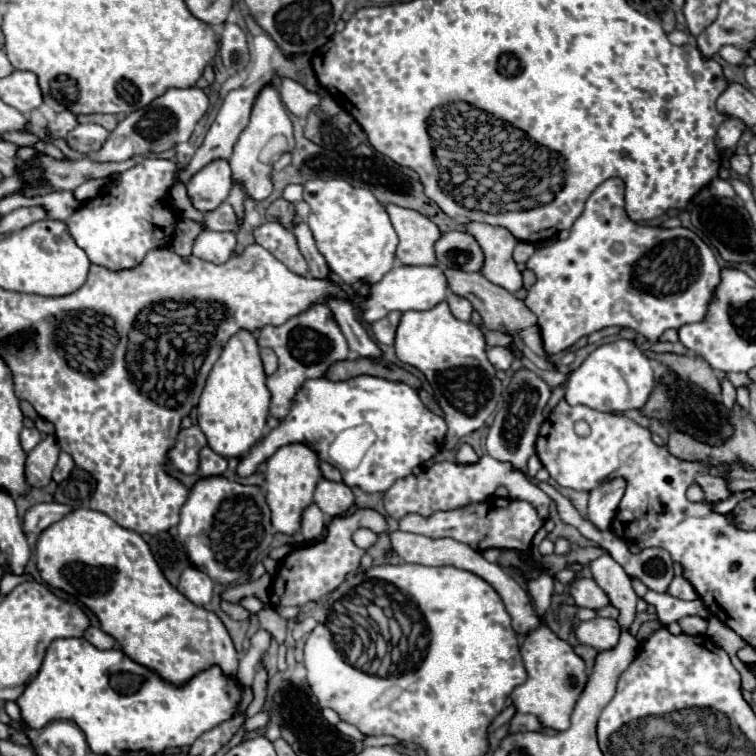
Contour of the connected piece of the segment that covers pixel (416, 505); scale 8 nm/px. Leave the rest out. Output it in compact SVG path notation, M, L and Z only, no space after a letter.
M482 456L476 464L456 464L456 462L436 462L430 468L400 478L394 482L394 486L390 486L384 492L384 508L386 512L394 518L394 520L402 520L406 514L420 514L424 518L436 514L436 512L448 512L448 510L460 510L478 502L486 502L488 496L492 496L496 492L498 486L504 486L510 492L510 498L516 500L528 500L540 518L548 518L548 506L550 506L550 498L538 488L534 486L520 468L516 468L512 462L500 462L492 456Z

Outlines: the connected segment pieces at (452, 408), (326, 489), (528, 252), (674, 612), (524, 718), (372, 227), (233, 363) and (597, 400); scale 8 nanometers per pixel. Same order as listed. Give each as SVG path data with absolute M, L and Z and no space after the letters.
M440 302L430 310L402 312L394 342L396 356L400 362L416 366L428 378L436 398L440 400L448 424L444 440L446 450L454 450L458 438L482 428L486 418L494 414L502 396L502 382L496 378L496 370L486 358L484 346L482 330L470 322L456 320L450 314L448 302Z
M320 478L314 492L314 502L324 514L336 518L354 504L354 494L344 482L330 482L326 478Z
M518 242L516 248L514 248L514 260L518 264L526 264L528 258L534 254L534 250L536 250L534 244L530 244L530 242Z
M648 590L644 600L656 608L658 620L664 626L678 622L680 618L690 616L690 614L700 616L700 618L704 618L704 614L708 614L708 610L704 610L704 604L700 600L686 602L686 600L678 600L678 598L672 598L670 594L660 594L660 592L654 592L654 590Z
M516 712L514 718L512 718L512 724L510 724L510 732L526 732L526 730L534 730L534 732L540 732L544 726L542 722L532 716L532 714L520 714Z
M310 180L304 186L304 200L310 206L308 226L314 234L316 246L346 286L364 294L366 288L360 280L378 282L394 266L398 236L384 206L370 190L354 188L344 180Z
M238 330L224 346L220 358L212 366L204 392L198 402L198 426L208 438L208 446L226 456L244 456L264 434L268 418L270 394L266 374L260 360L256 336L248 330Z
M616 340L598 346L588 358L570 374L566 384L566 402L570 406L584 404L600 412L640 410L654 390L654 372L650 360L630 340Z

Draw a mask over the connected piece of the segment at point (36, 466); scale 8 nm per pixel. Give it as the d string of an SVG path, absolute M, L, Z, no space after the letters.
M46 436L32 452L26 456L26 486L44 488L52 480L52 470L58 462L60 446L54 436Z

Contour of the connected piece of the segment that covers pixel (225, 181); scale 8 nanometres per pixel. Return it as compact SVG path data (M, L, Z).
M216 160L204 166L186 182L188 198L192 206L200 212L216 210L232 188L232 172L226 160Z

